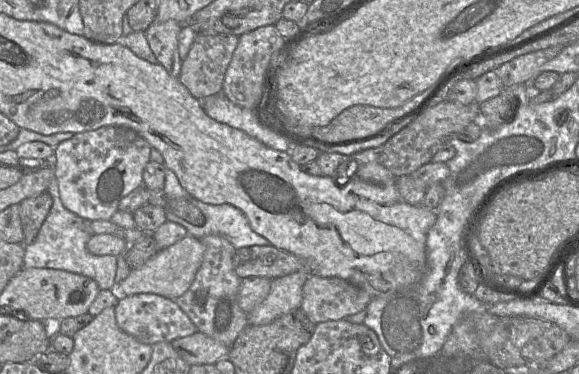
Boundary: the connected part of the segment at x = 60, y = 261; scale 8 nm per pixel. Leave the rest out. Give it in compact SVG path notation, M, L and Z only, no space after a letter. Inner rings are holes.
M56 178L51 180L47 192L52 196L53 204L35 240L31 244L24 246L24 268L65 270L93 279L97 282L100 290L116 290L117 257L113 255L97 256L88 251L87 242L93 235L91 231L89 232L90 221L65 208L60 197Z

